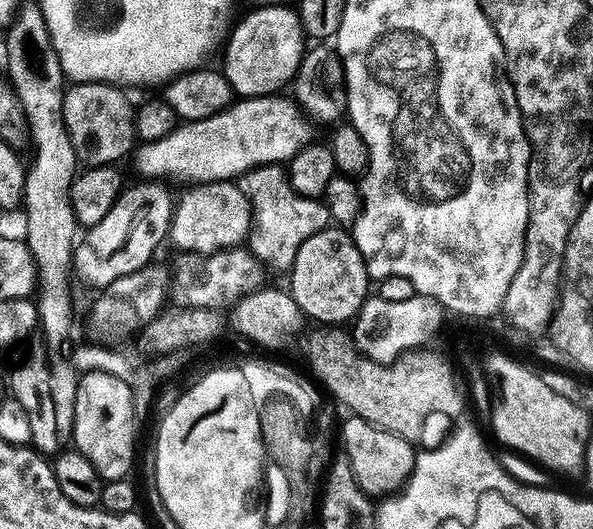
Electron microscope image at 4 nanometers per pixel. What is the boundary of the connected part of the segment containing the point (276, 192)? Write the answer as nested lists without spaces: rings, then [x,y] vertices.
[[[262,164],[251,168],[239,177],[238,183],[242,194],[246,194],[250,202],[254,219],[254,227],[246,241],[247,247],[262,264],[270,268],[291,269],[298,246],[302,246],[310,234],[318,234],[318,230],[329,227],[328,205],[295,192],[288,181],[287,171],[281,165]]]

